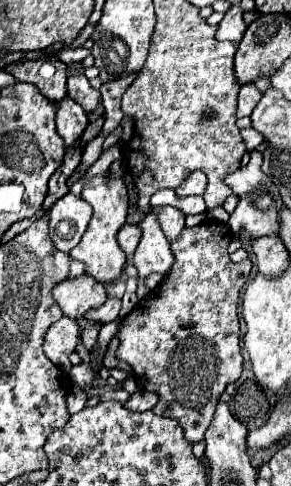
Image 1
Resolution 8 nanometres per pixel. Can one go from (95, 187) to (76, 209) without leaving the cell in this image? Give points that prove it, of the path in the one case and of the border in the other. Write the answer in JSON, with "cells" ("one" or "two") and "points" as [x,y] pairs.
{"cells":"two","points":[[69,253],[72,248],[75,248],[80,243],[92,219],[92,207],[81,196]]}

